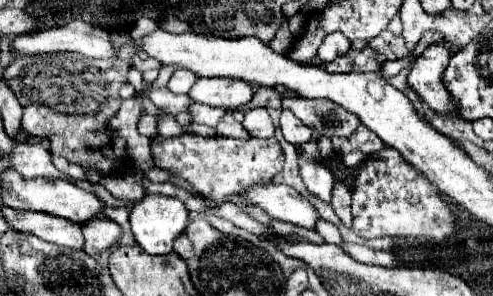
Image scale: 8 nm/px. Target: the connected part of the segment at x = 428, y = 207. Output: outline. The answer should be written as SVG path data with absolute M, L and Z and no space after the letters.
M384 148L374 160L366 160L360 168L352 192L352 216L354 232L366 240L382 236L442 240L454 232L452 208L432 182L394 148Z

